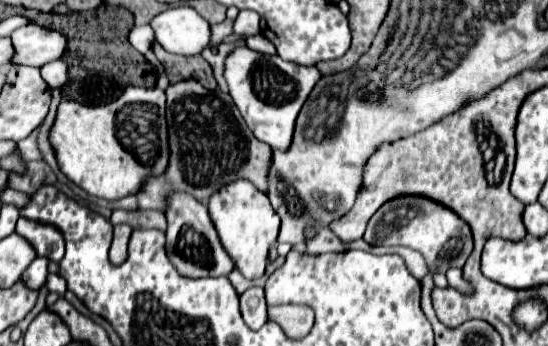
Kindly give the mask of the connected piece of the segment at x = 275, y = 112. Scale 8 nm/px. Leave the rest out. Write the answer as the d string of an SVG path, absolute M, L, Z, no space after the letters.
M237 46L229 52L225 60L225 72L223 72L229 94L239 108L241 116L245 118L249 130L255 134L257 140L269 144L271 148L287 150L293 138L295 118L307 100L309 92L321 78L319 70L315 66L299 66L293 62L287 62L279 56L267 56L259 54L247 46Z

